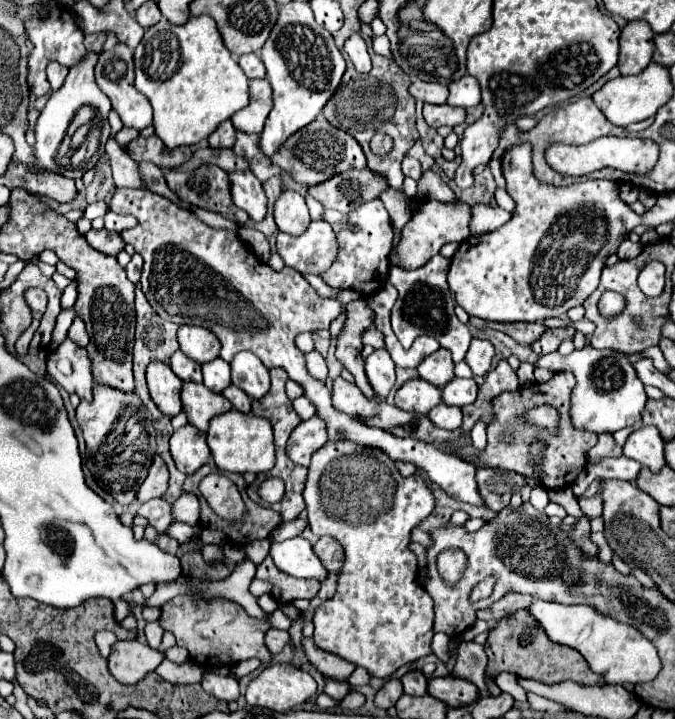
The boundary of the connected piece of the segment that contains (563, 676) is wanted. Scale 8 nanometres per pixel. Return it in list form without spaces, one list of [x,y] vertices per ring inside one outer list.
[[[526,609],[516,611],[512,617],[506,617],[490,631],[488,641],[486,641],[486,655],[488,655],[486,675],[490,679],[488,689],[492,695],[500,693],[498,687],[492,683],[492,679],[502,671],[514,673],[524,679],[536,679],[548,685],[554,685],[560,681],[576,681],[580,685],[604,685],[604,679],[588,667],[586,659],[578,651],[546,639],[542,627],[530,617]]]

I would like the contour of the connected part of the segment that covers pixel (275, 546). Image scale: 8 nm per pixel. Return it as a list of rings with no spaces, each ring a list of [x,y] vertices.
[[[302,537],[286,539],[282,543],[272,543],[270,555],[276,561],[276,567],[292,577],[326,581],[330,575],[328,569],[318,559],[318,555],[314,553],[310,541]]]

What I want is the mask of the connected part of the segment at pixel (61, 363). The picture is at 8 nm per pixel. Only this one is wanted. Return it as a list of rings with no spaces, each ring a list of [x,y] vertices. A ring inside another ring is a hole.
[[[66,339],[54,355],[48,357],[48,373],[54,381],[64,387],[70,395],[76,393],[80,399],[92,401],[92,367],[86,349],[78,347],[74,341]]]

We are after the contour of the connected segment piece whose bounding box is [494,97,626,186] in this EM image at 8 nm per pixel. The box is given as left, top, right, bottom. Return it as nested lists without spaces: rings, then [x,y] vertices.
[[[584,97],[584,99],[580,99],[580,101],[576,101],[576,103],[570,103],[570,105],[562,107],[562,109],[550,111],[548,115],[544,115],[544,117],[536,123],[534,129],[530,129],[530,131],[526,131],[526,133],[518,131],[516,125],[512,125],[512,123],[506,125],[506,129],[504,129],[504,133],[502,133],[500,147],[496,149],[494,157],[500,159],[506,149],[510,149],[510,147],[514,147],[514,145],[518,145],[518,143],[522,143],[522,141],[528,141],[528,143],[532,143],[534,175],[536,175],[540,181],[548,181],[548,183],[552,183],[552,185],[565,186],[574,183],[575,178],[563,177],[560,173],[552,171],[552,167],[544,161],[544,149],[548,149],[548,145],[554,145],[554,143],[584,145],[584,143],[588,143],[590,139],[598,139],[598,137],[604,137],[604,135],[626,135],[626,129],[612,125],[612,123],[604,117],[604,113],[600,113],[600,109],[596,107],[596,103],[594,103],[590,97]]]

